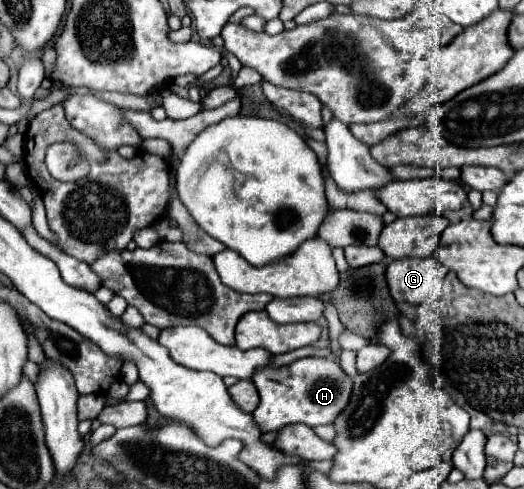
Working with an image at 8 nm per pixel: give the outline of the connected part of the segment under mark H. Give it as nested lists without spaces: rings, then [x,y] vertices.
[[[305,357],[287,367],[259,367],[251,381],[261,397],[251,417],[263,433],[279,431],[289,423],[305,423],[309,427],[333,423],[349,403],[353,389],[353,379],[333,359],[323,357]]]

